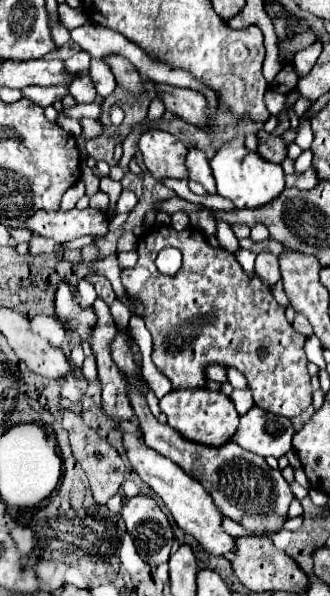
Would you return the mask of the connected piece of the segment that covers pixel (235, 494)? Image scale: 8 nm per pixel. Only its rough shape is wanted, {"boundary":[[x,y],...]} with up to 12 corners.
{"boundary":[[127,333],[111,357],[145,445],[177,463],[247,531],[279,531],[293,493],[279,469],[229,441],[205,447],[161,425],[135,379]]}

